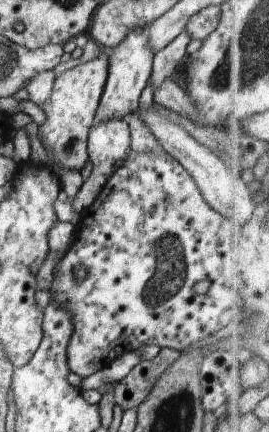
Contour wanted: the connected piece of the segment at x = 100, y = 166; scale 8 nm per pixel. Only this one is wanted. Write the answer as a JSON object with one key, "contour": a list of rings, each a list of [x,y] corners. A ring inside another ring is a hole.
{"contour":[[[109,119],[103,123],[92,124],[88,136],[88,151],[89,160],[93,163],[93,172],[89,175],[89,179],[85,181],[77,197],[73,201],[73,209],[80,213],[83,209],[90,207],[99,193],[103,191],[103,187],[107,185],[107,181],[113,175],[113,171],[118,167],[121,161],[127,157],[129,149],[131,148],[130,130],[128,121],[123,119]]]}

